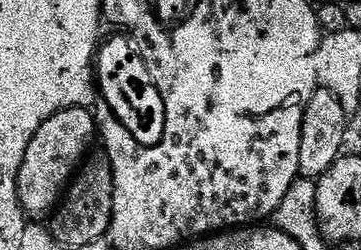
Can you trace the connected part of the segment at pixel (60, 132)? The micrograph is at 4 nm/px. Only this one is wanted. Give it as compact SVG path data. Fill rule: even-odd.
M87 107L63 109L39 125L39 133L35 133L35 137L31 137L31 145L27 145L27 157L23 157L23 165L19 165L17 178L19 201L26 216L48 216L60 204L71 180L90 154L89 142L97 134L97 120Z

